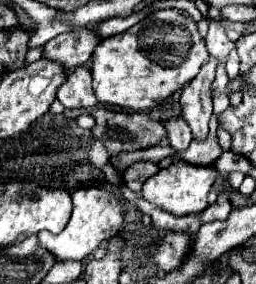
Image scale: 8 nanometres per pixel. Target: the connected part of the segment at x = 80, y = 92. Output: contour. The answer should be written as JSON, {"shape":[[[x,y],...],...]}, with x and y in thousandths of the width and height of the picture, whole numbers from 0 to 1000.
{"shape":[[[316,229],[262,264],[262,285],[223,313],[223,349],[254,377],[324,377],[363,384],[379,370],[379,342],[355,313],[355,250]]]}

